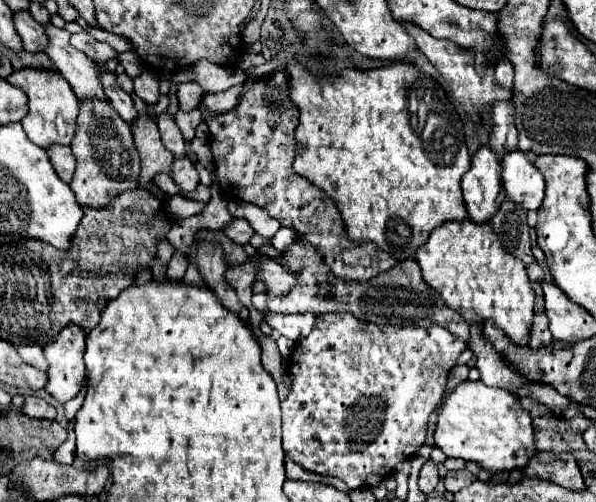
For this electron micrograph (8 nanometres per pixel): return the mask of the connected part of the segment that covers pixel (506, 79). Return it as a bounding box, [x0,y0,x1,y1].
[494,59,514,89]

